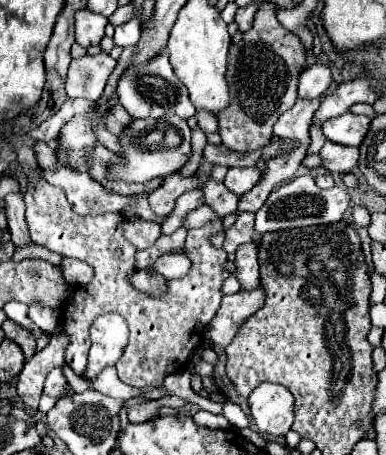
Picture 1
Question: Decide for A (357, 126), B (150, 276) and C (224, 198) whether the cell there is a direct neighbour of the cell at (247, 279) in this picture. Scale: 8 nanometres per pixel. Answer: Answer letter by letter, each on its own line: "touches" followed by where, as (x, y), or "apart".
A: apart
B: apart
C: apart

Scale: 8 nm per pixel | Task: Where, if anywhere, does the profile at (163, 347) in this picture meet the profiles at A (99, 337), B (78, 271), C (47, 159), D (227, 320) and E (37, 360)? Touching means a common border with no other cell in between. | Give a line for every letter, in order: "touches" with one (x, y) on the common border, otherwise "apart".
A: touches (91, 340)
B: touches (89, 265)
C: touches (69, 202)
D: touches (213, 316)
E: touches (68, 343)

